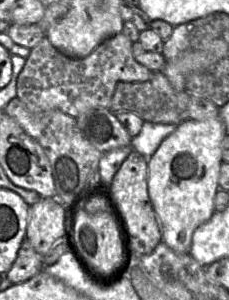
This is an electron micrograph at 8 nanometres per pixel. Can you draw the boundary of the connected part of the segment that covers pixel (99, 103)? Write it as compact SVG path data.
M121 32L102 42L82 59L59 52L47 38L31 49L17 79L17 95L31 113L59 110L74 118L94 109L108 109L119 82L145 82L152 71L139 64L132 54L132 42Z

